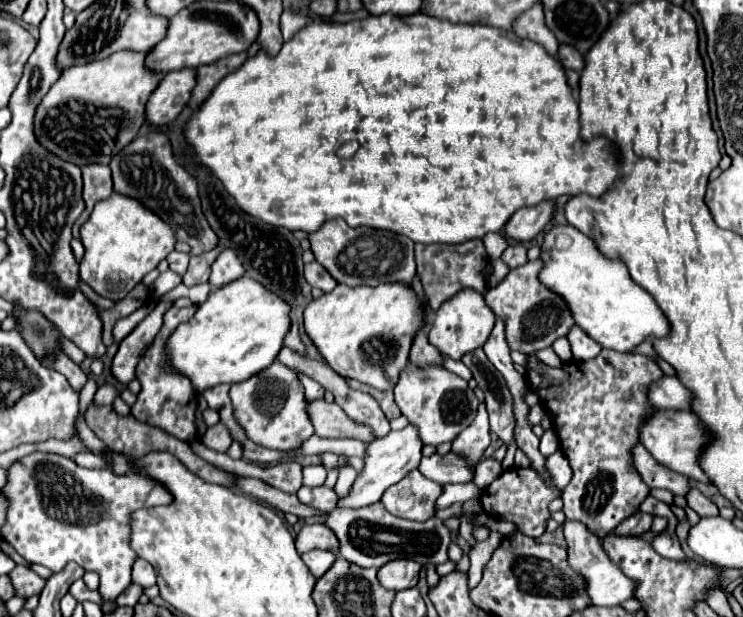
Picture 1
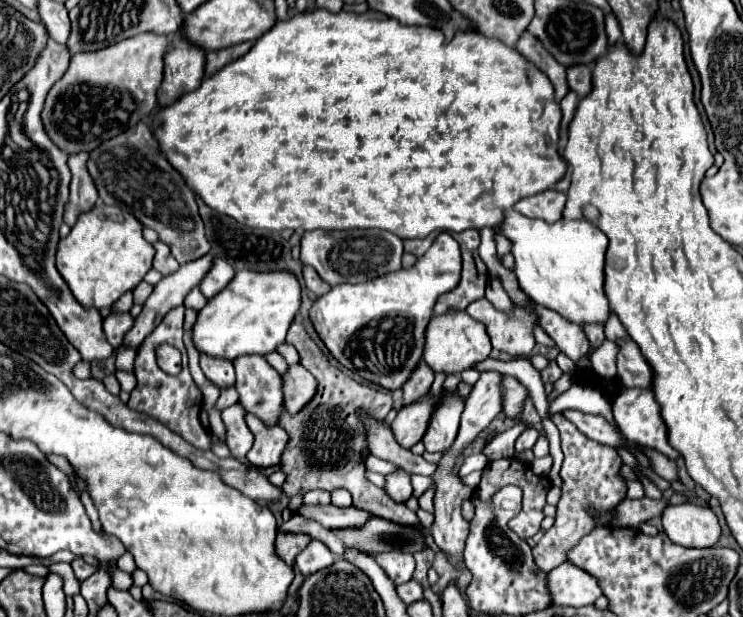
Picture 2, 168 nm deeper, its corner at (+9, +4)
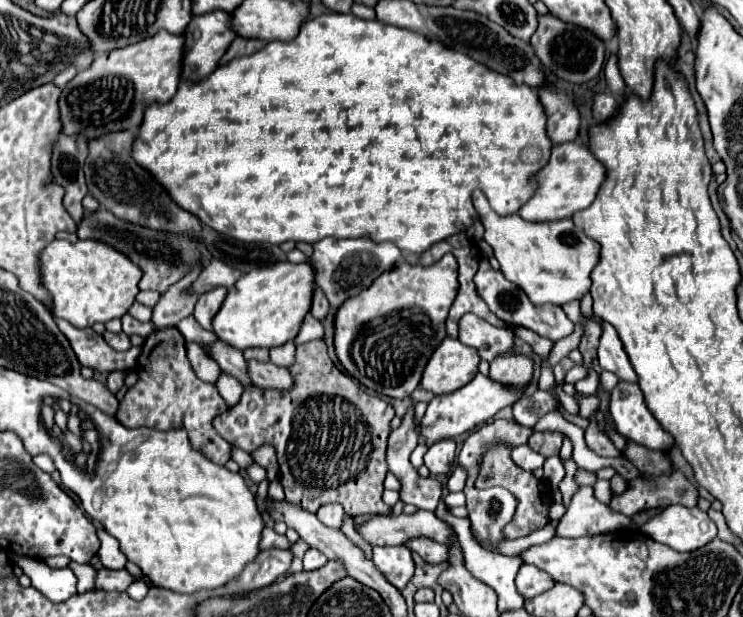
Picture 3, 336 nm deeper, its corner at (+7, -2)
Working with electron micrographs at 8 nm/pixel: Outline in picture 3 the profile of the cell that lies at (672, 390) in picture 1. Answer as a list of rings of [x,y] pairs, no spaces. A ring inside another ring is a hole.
[[[607,322],[603,324],[603,336],[599,344],[599,366],[617,374],[625,382],[637,382],[637,374],[623,348],[623,342],[619,340],[617,330]]]

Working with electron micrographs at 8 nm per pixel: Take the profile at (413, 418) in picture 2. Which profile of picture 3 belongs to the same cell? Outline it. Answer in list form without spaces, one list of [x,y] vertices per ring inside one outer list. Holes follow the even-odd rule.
[[[477,374],[469,384],[465,384],[463,388],[451,392],[451,394],[443,394],[443,396],[435,396],[425,412],[425,416],[421,418],[421,438],[425,440],[427,446],[433,446],[435,442],[443,440],[443,438],[457,438],[461,434],[465,434],[467,430],[475,428],[477,424],[489,422],[501,408],[513,404],[515,400],[519,400],[521,392],[513,392],[493,380],[489,380],[489,376]]]

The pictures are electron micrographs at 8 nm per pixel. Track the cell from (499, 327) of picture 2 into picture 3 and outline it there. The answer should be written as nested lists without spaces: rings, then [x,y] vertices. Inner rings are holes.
[[[465,314],[459,320],[459,340],[463,344],[475,346],[483,360],[495,360],[501,354],[507,354],[515,346],[515,334],[509,328],[497,328],[479,320],[473,314]]]

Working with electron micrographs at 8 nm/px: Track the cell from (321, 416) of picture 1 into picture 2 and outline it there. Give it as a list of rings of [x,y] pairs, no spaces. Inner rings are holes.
[[[291,364],[283,378],[283,404],[289,414],[299,412],[315,396],[315,378],[301,364]]]

